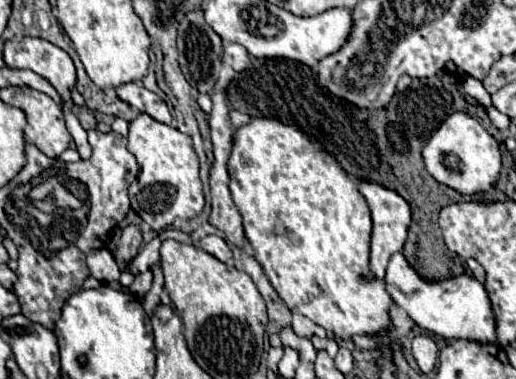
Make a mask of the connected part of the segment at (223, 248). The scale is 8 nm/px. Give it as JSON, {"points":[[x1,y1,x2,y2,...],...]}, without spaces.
{"points":[[206,235,204,239,200,239,200,247,202,247,206,253,214,255,216,259,220,259,222,263,230,263,230,261,232,261,232,251,230,251,230,247,228,247,226,241,224,241,222,237,218,237,218,235]]}

